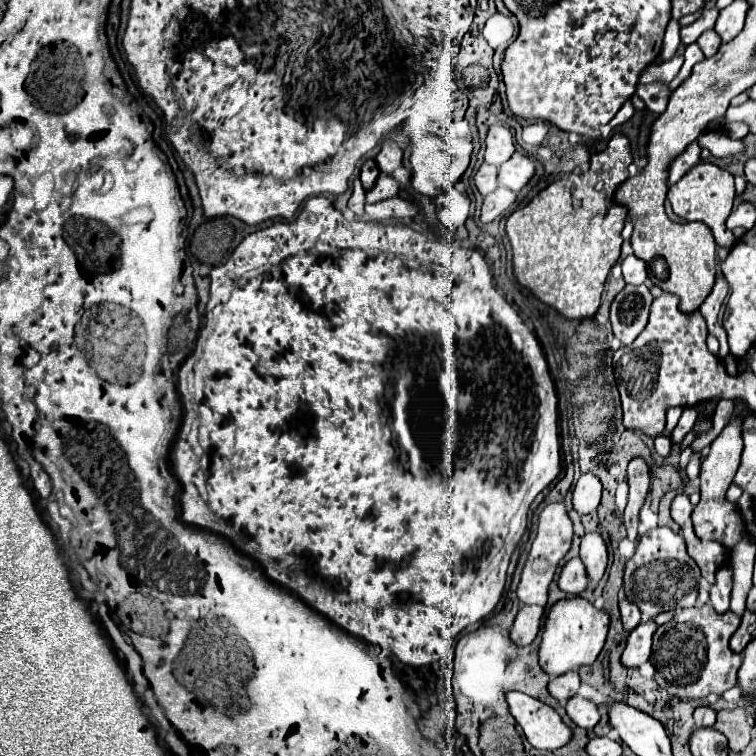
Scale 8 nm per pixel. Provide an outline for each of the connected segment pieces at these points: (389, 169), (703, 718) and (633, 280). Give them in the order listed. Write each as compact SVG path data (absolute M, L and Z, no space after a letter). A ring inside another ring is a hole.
M385 139L385 141L383 141L381 151L379 151L379 155L375 157L379 171L385 173L385 175L391 175L397 167L401 167L401 159L403 159L401 147L399 147L395 141L391 141L391 139Z
M697 707L693 713L695 719L695 727L713 727L715 723L715 711L711 707Z
M627 255L621 261L621 267L623 267L623 279L629 285L641 285L647 277L647 265L641 259L637 259L635 255Z

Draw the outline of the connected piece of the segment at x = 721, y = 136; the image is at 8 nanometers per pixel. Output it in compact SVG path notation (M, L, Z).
M709 129L697 139L697 143L701 149L709 149L717 159L735 157L745 149L743 139L731 139L725 129Z

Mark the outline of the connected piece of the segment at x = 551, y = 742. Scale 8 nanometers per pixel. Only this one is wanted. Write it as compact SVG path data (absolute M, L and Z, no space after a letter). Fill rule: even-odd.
M509 691L505 699L509 713L515 717L517 725L523 729L527 741L535 749L553 751L571 739L569 727L561 721L553 707L519 691Z

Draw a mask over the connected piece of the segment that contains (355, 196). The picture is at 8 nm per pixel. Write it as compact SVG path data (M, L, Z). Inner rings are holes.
M359 179L353 181L353 193L351 193L349 201L347 201L347 207L349 207L357 217L363 217L363 215L365 215L365 211L363 211L363 207L365 207L365 191L363 191Z

